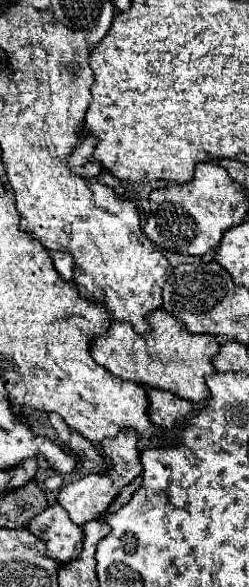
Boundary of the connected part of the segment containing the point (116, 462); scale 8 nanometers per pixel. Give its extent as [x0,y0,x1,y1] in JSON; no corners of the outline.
[57,431,143,527]

